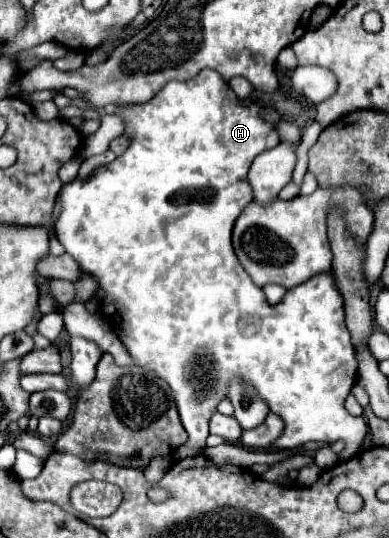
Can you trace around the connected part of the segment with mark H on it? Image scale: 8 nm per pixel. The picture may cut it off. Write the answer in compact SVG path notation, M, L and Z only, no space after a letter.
M208 68L202 70L196 78L190 78L186 82L178 82L178 80L168 82L148 104L132 104L132 106L116 108L114 114L122 118L124 134L130 136L130 146L126 148L126 152L122 156L118 156L116 160L112 160L106 166L100 166L86 180L74 178L72 182L68 182L60 188L58 196L56 196L56 204L60 204L62 210L56 218L54 228L58 234L58 242L66 248L66 252L76 262L80 262L80 266L88 274L92 274L100 280L100 288L106 292L102 312L110 314L104 318L108 320L112 330L118 334L118 338L124 342L124 346L128 348L128 352L132 354L136 364L146 370L154 370L172 388L178 412L180 412L180 420L184 424L184 430L188 432L188 442L186 442L186 446L178 448L178 458L196 456L202 452L202 448L206 446L206 436L208 436L208 420L216 412L216 404L226 396L230 374L238 374L256 386L258 394L268 402L270 410L274 414L278 414L286 424L282 436L272 444L274 448L290 450L290 448L298 448L310 440L326 442L326 444L332 444L336 440L346 440L346 446L339 453L339 458L340 461L348 461L359 452L360 444L368 432L368 426L366 426L364 418L356 418L356 416L348 414L348 410L344 408L344 400L350 394L352 384L356 382L358 360L356 360L356 352L350 344L350 332L344 324L344 298L336 286L334 272L314 274L308 282L302 282L300 286L290 288L278 304L268 304L262 294L262 288L258 288L250 280L250 276L244 272L244 268L240 266L240 262L232 250L232 242L230 242L230 234L232 234L232 226L234 226L236 218L246 208L246 204L252 202L252 186L248 184L250 164L260 152L264 152L264 150L276 146L276 142L280 142L280 134L278 134L280 122L268 122L262 116L262 110L266 110L266 108L274 108L280 116L289 116L289 119L302 114L302 104L296 98L292 98L284 88L278 88L272 94L254 90L248 98L240 100L234 94L234 90L228 86L228 82L222 80L220 74L216 74L216 70L208 70Z

